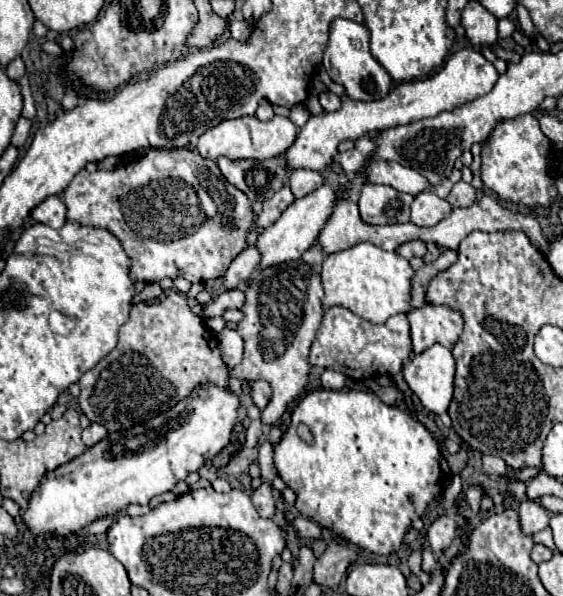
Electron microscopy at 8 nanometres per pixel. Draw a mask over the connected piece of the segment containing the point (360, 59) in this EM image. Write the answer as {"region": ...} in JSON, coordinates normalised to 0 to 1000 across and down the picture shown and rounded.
{"region":[[[595,32],[584,49],[584,72],[574,92],[574,112],[588,136],[613,146],[613,159],[627,169],[673,169],[691,156],[694,129],[655,86],[655,49],[623,32]]]}

